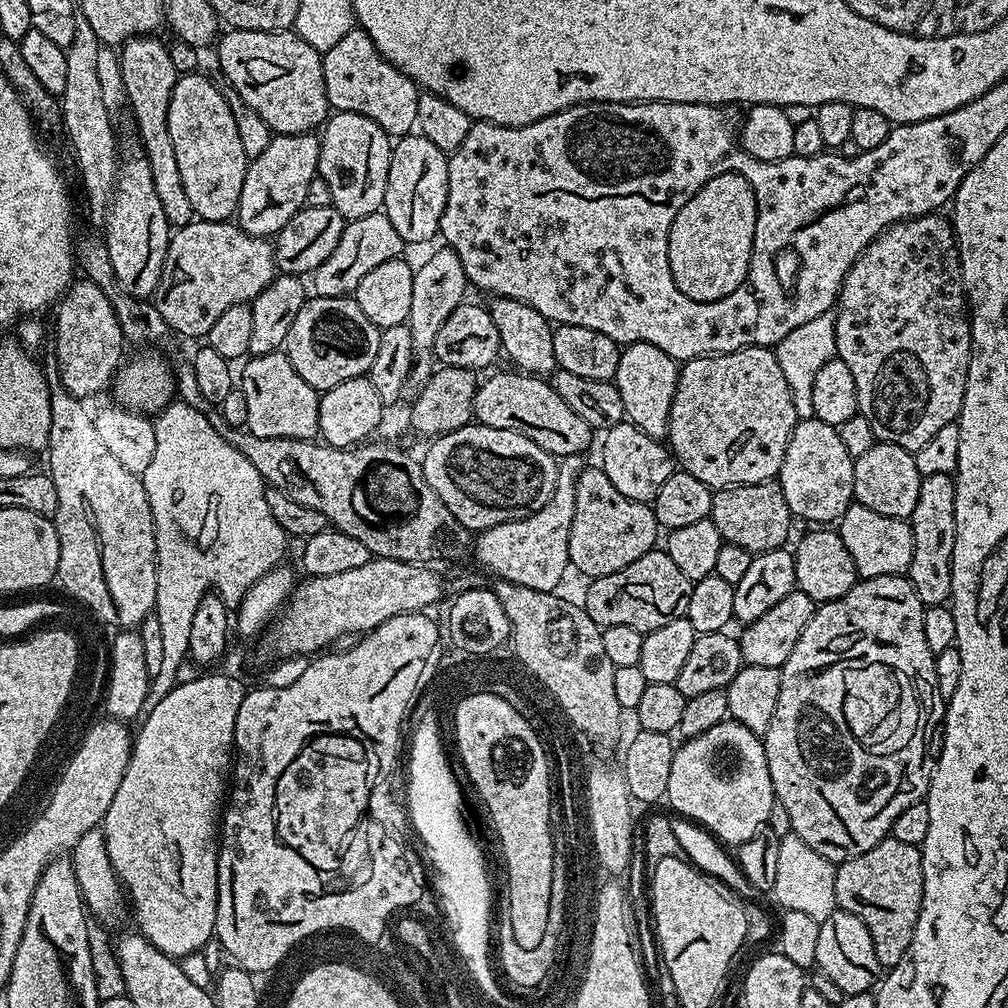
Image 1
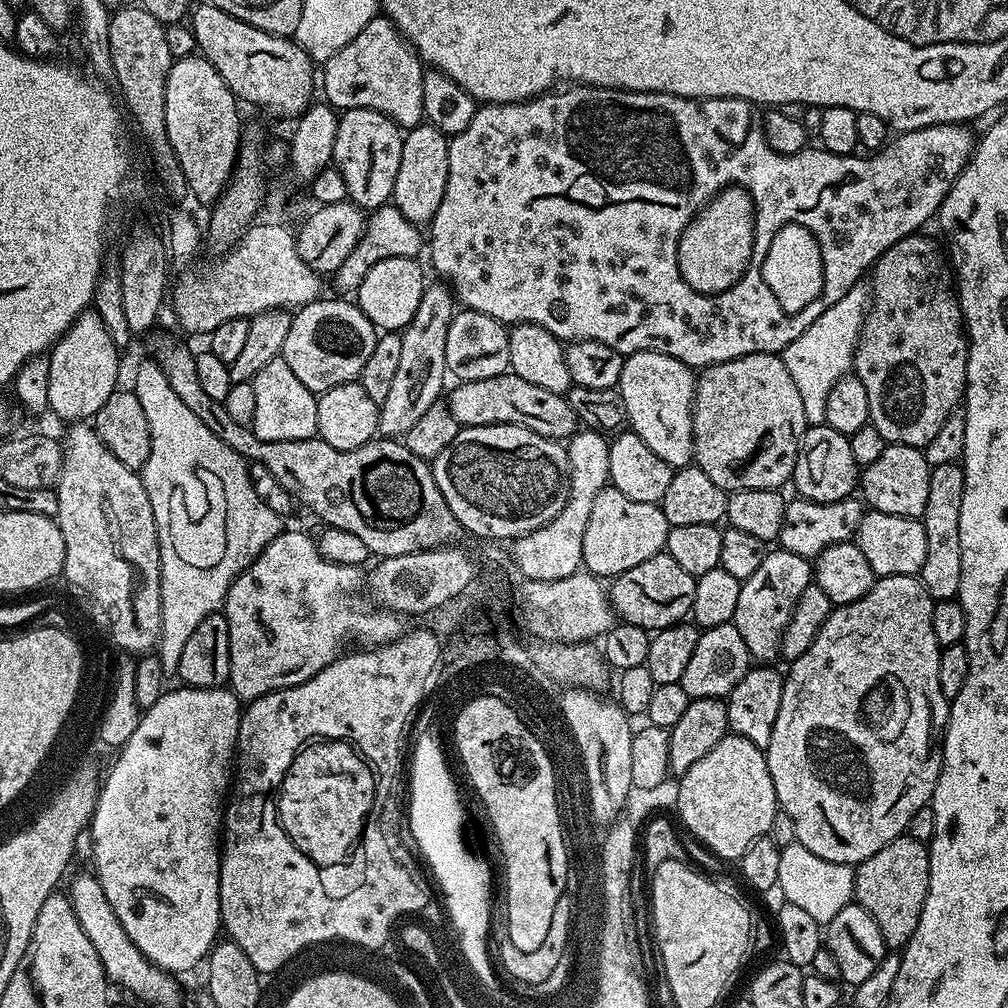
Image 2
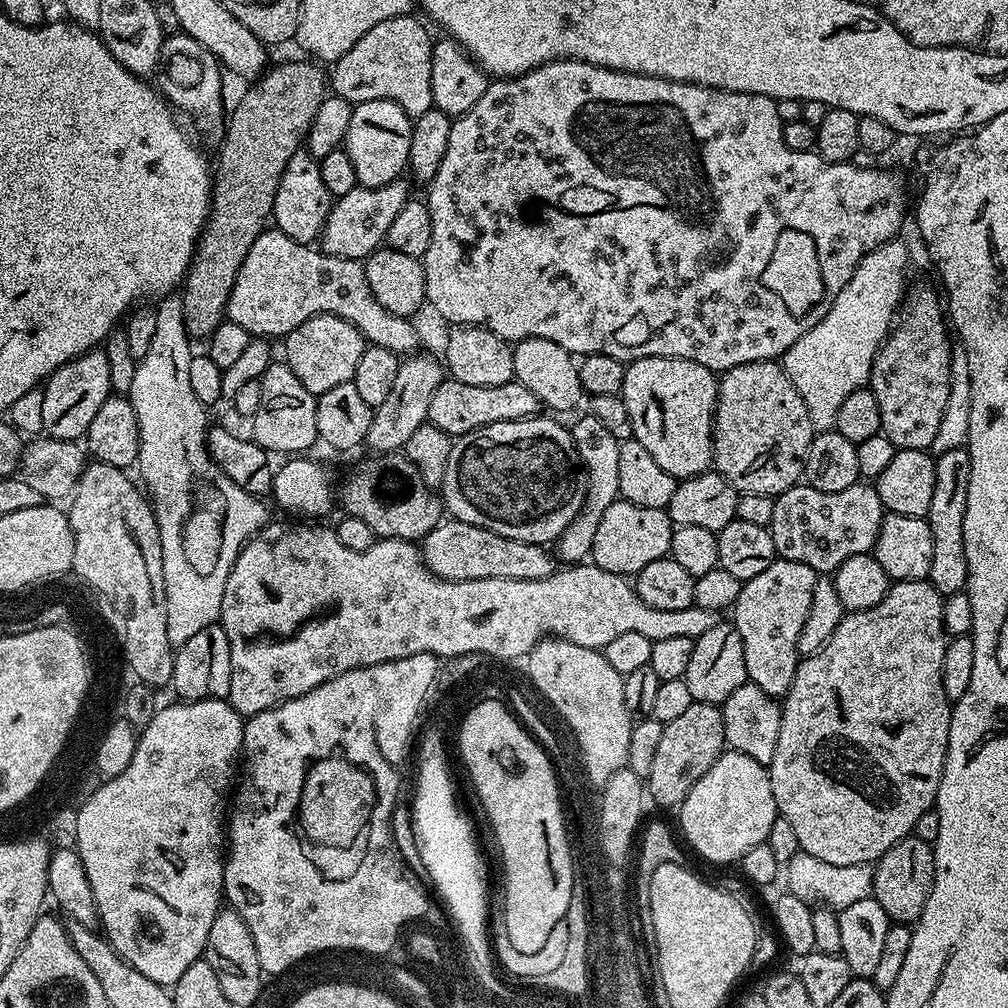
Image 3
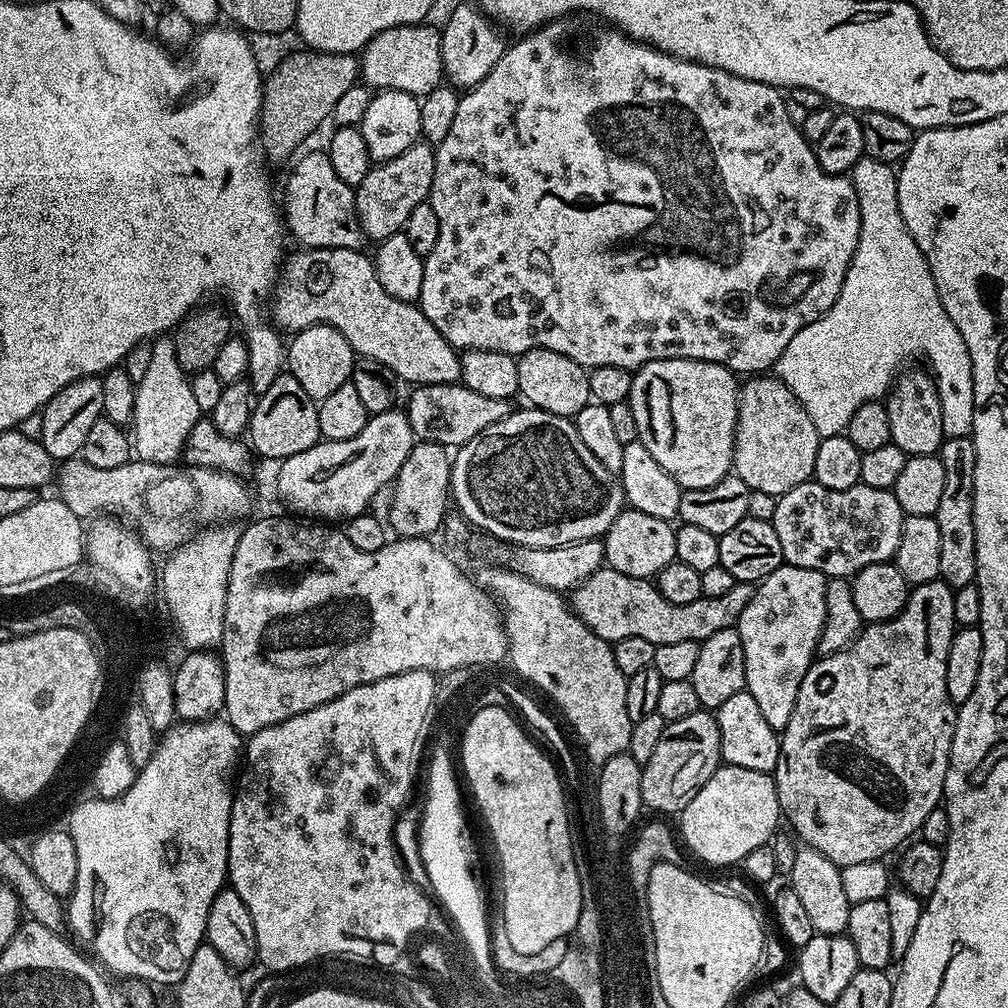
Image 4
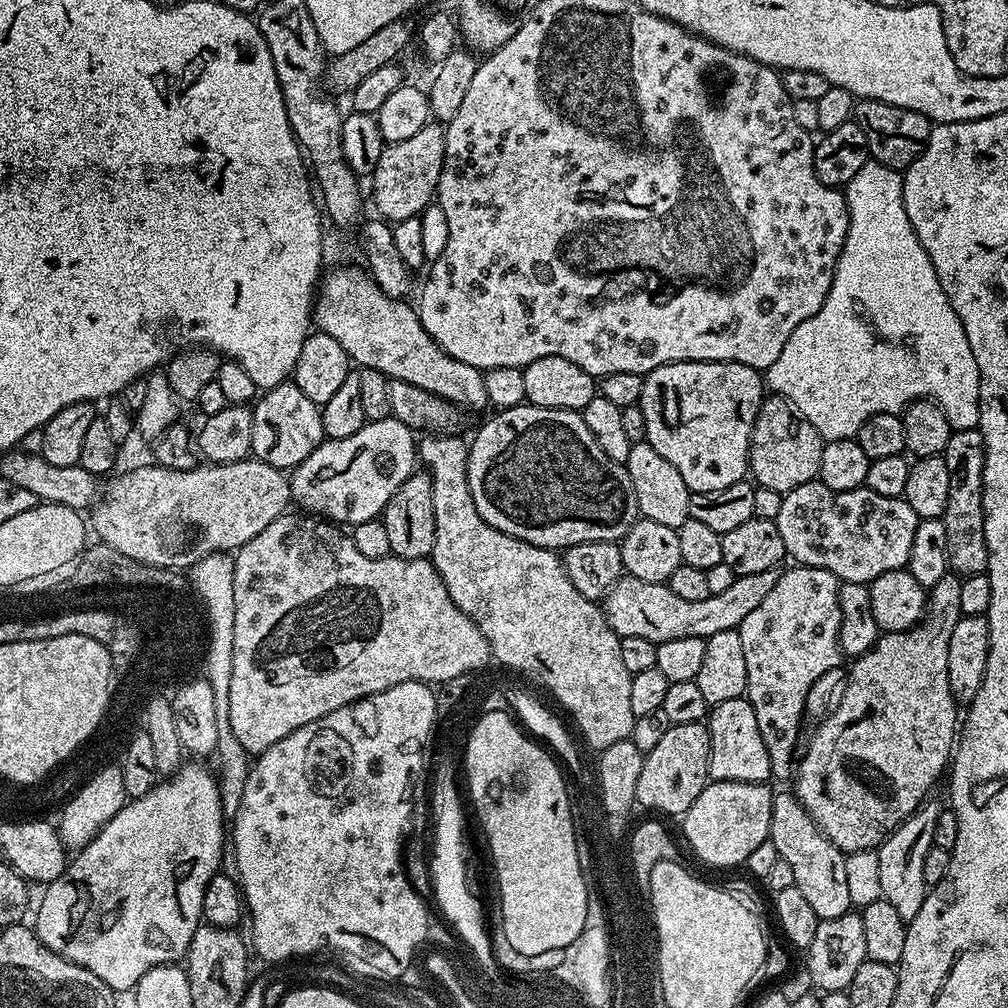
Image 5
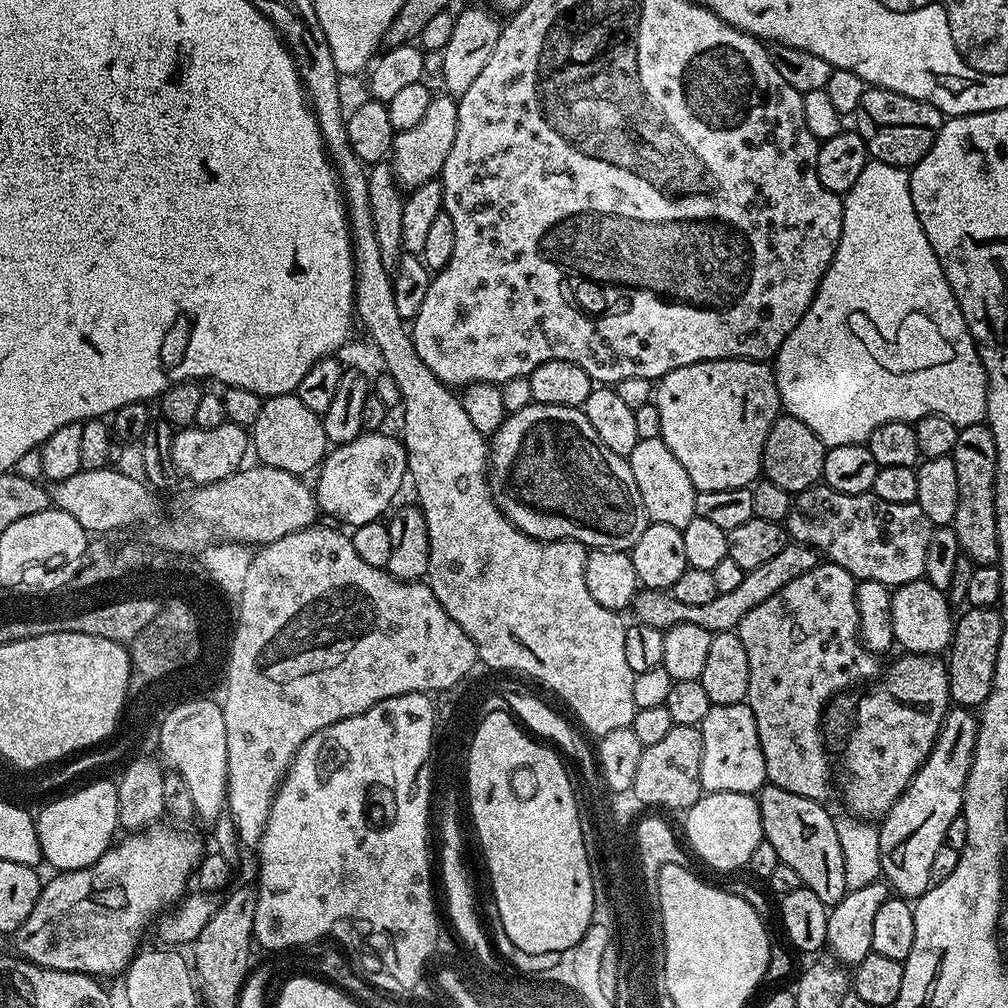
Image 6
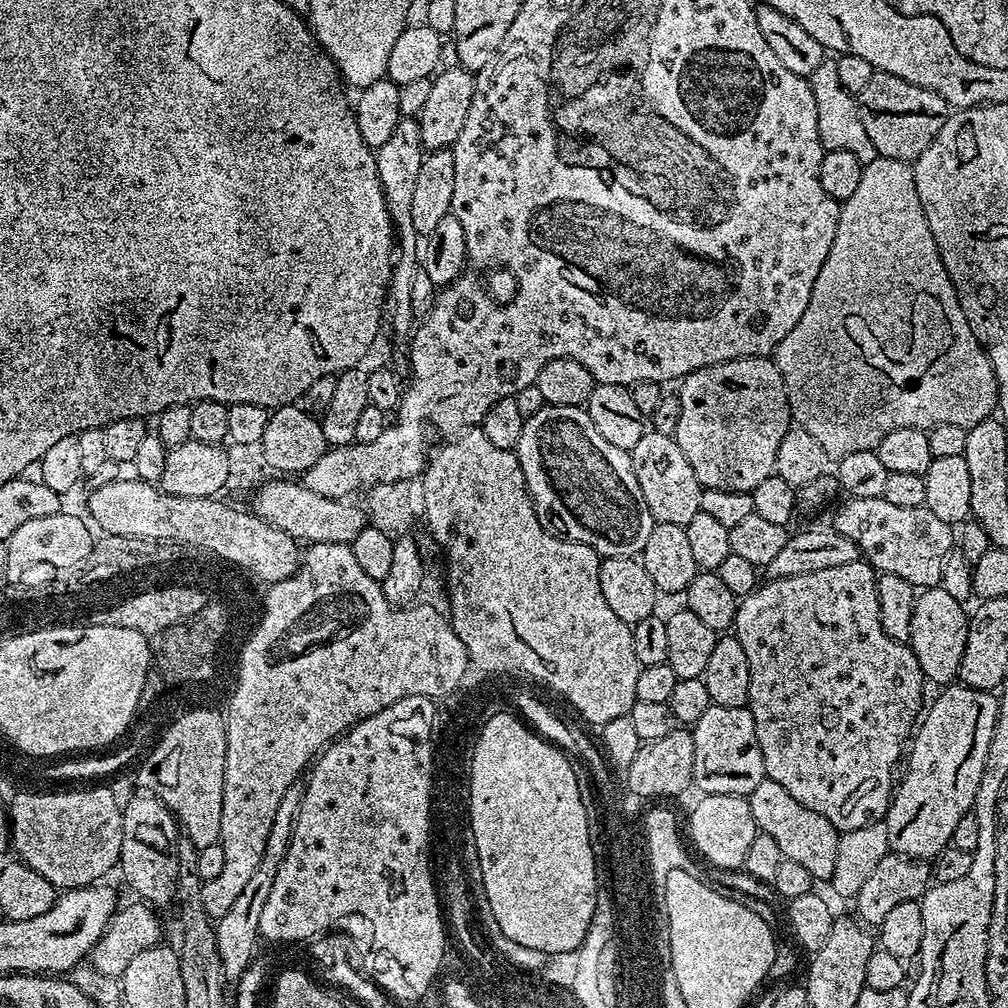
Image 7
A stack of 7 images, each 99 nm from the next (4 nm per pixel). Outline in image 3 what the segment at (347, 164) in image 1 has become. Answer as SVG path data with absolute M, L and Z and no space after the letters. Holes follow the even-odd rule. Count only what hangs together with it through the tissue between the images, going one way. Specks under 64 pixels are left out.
M393 100L362 102L353 107L350 130L346 130L342 147L346 154L350 154L359 187L386 186L405 175L410 158L412 122L413 117L408 116L406 110Z

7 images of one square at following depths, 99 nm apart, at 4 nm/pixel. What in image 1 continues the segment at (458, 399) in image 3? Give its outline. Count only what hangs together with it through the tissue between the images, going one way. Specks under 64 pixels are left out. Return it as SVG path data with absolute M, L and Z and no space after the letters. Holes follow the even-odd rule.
M519 370L511 371L496 372L479 381L472 406L475 423L498 430L514 430L557 458L587 453L594 429L588 425L586 418L574 414L574 410L562 402L562 394L558 394L547 379Z

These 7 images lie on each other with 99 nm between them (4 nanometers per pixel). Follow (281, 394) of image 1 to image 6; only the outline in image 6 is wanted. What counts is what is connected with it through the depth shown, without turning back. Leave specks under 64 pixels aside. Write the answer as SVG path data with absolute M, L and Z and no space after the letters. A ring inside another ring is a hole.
M294 394L270 396L264 400L262 410L258 410L258 422L250 429L250 448L259 463L266 468L286 470L290 474L303 477L304 472L319 469L330 445L321 413L310 410Z

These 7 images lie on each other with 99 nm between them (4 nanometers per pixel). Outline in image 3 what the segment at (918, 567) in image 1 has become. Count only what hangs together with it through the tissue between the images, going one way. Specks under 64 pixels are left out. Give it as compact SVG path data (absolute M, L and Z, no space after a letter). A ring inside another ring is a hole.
M962 447L939 453L935 461L934 498L930 498L930 510L926 517L930 526L930 538L934 538L934 559L930 562L927 581L937 588L941 596L945 597L955 592L963 592L968 587L966 542L962 542L962 518L966 514L970 458L967 447Z

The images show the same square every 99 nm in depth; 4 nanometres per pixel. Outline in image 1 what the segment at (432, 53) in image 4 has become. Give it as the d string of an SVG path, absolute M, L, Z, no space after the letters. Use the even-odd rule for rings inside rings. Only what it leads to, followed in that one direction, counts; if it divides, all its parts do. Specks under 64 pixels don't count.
M352 27L322 59L329 109L362 114L370 122L378 122L389 138L407 136L416 128L421 89L378 51L363 28Z

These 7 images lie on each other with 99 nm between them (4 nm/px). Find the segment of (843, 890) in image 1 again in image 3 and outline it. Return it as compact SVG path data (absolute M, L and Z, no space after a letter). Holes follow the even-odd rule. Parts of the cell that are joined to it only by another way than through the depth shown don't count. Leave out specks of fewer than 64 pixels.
M915 834L900 840L875 861L872 874L872 896L886 910L889 921L911 925L920 917L934 886L934 848Z

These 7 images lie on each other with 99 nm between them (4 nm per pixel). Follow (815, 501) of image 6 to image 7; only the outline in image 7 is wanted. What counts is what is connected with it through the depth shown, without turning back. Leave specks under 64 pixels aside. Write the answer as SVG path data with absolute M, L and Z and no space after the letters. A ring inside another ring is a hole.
M848 498L833 514L831 527L850 538L861 557L877 573L898 574L917 590L937 587L942 578L942 562L954 546L953 525L942 522L926 507L894 506L886 498Z

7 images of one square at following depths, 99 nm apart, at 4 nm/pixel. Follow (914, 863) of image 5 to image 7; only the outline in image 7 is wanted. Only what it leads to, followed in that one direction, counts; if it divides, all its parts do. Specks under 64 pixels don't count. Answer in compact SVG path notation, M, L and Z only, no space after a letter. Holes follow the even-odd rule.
M953 682L937 692L940 693L937 694L936 701L927 705L928 713L926 708L911 737L902 775L895 785L888 812L882 821L886 826L889 853L921 862L935 860L943 848L949 847L954 830L958 826L958 818L973 811L978 786L982 782L982 770L986 770L986 758L990 754L990 742L994 738L1000 713L996 692L974 690L959 682Z

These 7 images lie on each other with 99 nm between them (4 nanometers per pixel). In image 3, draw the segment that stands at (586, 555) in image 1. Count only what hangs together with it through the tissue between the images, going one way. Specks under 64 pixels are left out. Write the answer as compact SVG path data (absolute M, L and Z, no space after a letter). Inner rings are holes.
M623 498L617 500L602 514L602 522L598 522L598 530L594 533L591 563L602 570L610 570L610 574L618 574L625 578L635 577L650 562L665 559L672 551L673 522L663 508L647 508L638 506Z

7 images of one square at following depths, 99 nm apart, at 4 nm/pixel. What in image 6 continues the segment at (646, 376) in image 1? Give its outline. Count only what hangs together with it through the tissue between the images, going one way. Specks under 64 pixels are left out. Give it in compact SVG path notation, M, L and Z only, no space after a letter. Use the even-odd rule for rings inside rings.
M703 360L694 362L690 366L682 366L678 370L670 370L670 374L661 376L654 388L654 403L658 406L658 414L662 418L662 430L660 439L670 446L670 454L682 462L686 474L690 474L690 482L694 482L697 492L706 490L734 490L735 488L746 488L756 483L762 472L764 462L764 443L774 426L777 416L781 415L780 395L776 385L775 371L767 363L759 360Z

